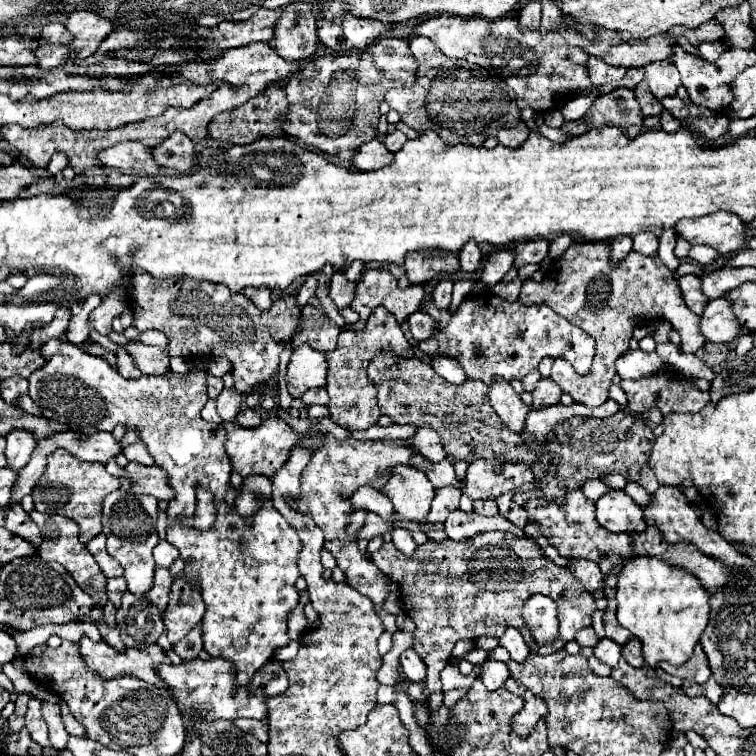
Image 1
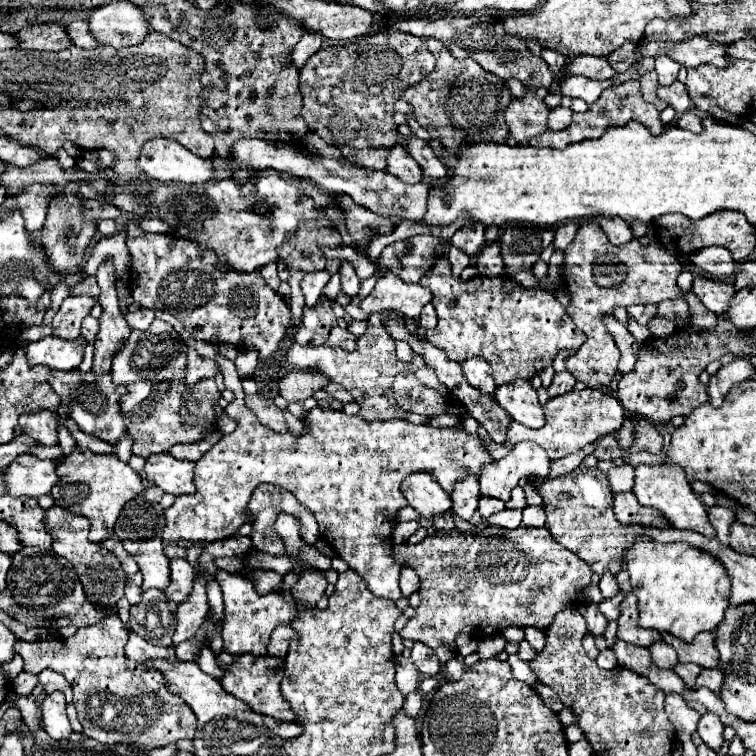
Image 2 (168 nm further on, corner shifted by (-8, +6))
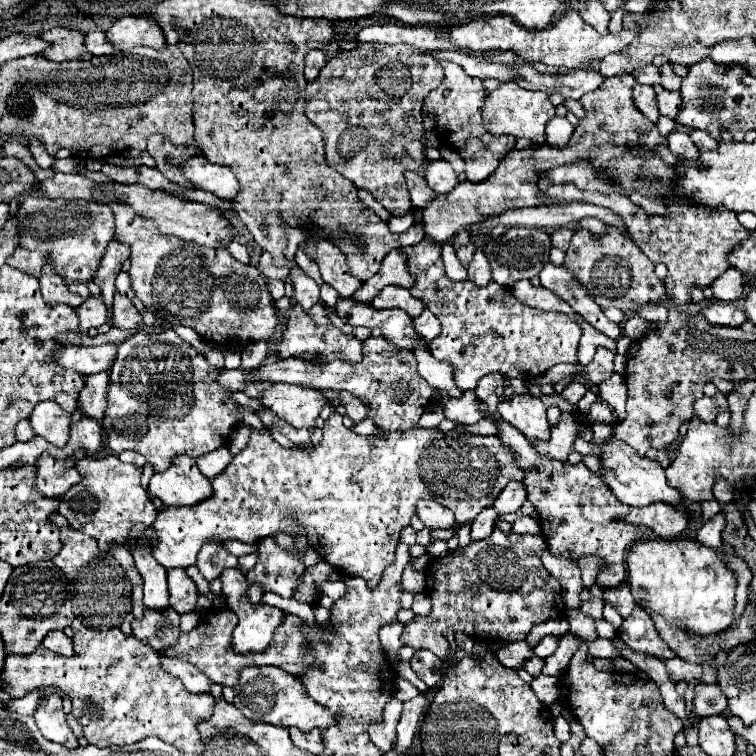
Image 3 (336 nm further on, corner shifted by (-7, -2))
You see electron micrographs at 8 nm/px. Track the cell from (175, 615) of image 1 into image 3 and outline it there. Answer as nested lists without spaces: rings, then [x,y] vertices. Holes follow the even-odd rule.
[[[231,540],[231,542],[223,544],[223,548],[225,548],[227,552],[231,552],[231,554],[235,554],[235,556],[243,556],[243,554],[249,554],[249,552],[255,550],[255,546],[243,544],[243,542],[239,542],[239,540]]]

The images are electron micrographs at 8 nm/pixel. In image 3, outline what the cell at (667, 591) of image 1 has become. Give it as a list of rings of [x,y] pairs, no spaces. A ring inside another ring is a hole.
[[[695,538],[691,540],[645,540],[633,546],[627,554],[627,580],[631,586],[631,594],[635,602],[651,612],[661,614],[671,626],[683,628],[689,636],[707,636],[723,632],[733,624],[733,608],[735,608],[735,574],[725,566],[721,556]]]

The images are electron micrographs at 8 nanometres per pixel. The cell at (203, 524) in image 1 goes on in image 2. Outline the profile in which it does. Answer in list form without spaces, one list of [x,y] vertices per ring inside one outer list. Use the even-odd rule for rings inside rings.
[[[234,394],[236,400],[228,404],[226,414],[236,420],[238,428],[224,436],[206,456],[196,462],[196,494],[178,496],[176,502],[164,510],[166,526],[162,532],[162,544],[176,544],[180,548],[190,548],[192,544],[210,544],[222,538],[230,538],[242,526],[242,522],[252,522],[248,512],[248,500],[258,484],[270,482],[284,490],[290,490],[306,508],[310,508],[320,526],[320,540],[328,542],[336,556],[340,556],[352,570],[364,572],[364,582],[378,597],[398,600],[402,596],[398,588],[400,570],[406,564],[392,560],[392,522],[394,512],[408,506],[400,492],[400,484],[412,472],[428,472],[434,476],[442,488],[452,494],[454,484],[464,480],[468,474],[480,476],[484,464],[492,464],[494,458],[482,448],[480,438],[464,432],[464,428],[434,428],[416,426],[408,420],[386,420],[386,422],[366,422],[360,416],[348,416],[338,410],[314,408],[306,414],[304,424],[308,428],[302,436],[292,436],[290,432],[278,434],[268,426],[260,424],[254,412],[244,404],[242,394]]]

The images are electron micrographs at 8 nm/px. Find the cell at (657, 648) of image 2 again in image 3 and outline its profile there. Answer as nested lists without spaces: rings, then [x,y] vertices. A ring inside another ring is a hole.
[[[671,658],[671,660],[665,660],[665,668],[667,668],[667,676],[671,678],[671,682],[679,682],[679,680],[695,680],[701,676],[701,666],[697,664],[687,664],[683,662],[681,658]]]

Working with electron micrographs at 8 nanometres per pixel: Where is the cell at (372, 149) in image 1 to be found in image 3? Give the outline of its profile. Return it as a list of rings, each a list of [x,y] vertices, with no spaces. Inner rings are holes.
[[[405,170],[405,182],[409,188],[409,196],[415,208],[423,208],[423,204],[427,204],[427,200],[431,200],[431,196],[435,196],[435,192],[431,192],[431,188],[427,188],[427,182],[423,180],[421,172],[411,172]]]

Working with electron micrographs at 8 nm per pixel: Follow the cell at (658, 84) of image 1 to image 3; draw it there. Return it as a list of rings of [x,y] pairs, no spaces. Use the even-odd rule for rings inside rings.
[[[665,64],[665,66],[661,66],[659,68],[661,70],[661,86],[665,88],[665,90],[679,90],[681,88],[681,78],[673,72],[673,68],[669,66],[669,64]]]

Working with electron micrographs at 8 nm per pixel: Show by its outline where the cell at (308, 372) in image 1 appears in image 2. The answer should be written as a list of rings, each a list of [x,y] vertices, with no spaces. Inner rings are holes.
[[[288,372],[280,384],[278,394],[288,402],[298,402],[310,398],[316,390],[324,390],[330,382],[318,372]]]

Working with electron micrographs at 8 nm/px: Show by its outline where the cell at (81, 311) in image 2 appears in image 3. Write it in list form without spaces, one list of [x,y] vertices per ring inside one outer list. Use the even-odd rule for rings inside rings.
[[[87,298],[79,308],[75,308],[75,314],[79,316],[79,332],[99,328],[107,322],[107,310],[101,298]]]

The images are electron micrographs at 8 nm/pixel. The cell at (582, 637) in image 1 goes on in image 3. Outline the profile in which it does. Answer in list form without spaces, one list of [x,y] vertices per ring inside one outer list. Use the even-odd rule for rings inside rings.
[[[591,598],[589,602],[583,602],[583,604],[581,604],[581,612],[587,614],[587,616],[591,616],[595,622],[603,620],[603,600]]]

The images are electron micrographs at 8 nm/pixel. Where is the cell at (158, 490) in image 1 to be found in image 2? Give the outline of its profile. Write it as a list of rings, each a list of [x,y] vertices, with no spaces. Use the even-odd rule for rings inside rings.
[[[160,452],[146,460],[146,480],[160,486],[164,492],[180,496],[196,492],[194,486],[194,462],[178,460],[168,452]]]

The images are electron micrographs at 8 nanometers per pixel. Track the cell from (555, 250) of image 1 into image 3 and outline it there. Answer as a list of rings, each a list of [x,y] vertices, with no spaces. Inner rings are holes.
[[[557,228],[557,230],[551,234],[551,242],[553,242],[555,248],[567,250],[571,236],[573,236],[573,230],[569,230],[569,228]]]

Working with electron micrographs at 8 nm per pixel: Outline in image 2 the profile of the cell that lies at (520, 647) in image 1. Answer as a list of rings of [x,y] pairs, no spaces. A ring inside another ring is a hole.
[[[526,628],[526,640],[540,652],[546,644],[546,632],[540,632],[538,628]]]

